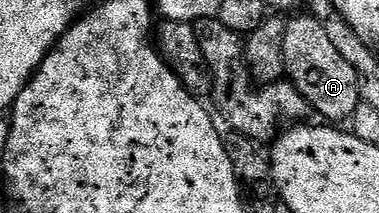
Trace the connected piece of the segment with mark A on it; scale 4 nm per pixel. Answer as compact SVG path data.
M292 16L287 21L284 45L286 80L306 98L316 114L323 116L320 118L331 123L343 123L343 120L346 122L353 117L361 102L357 71L344 55L333 47L325 27L321 27L315 17L299 16Z

